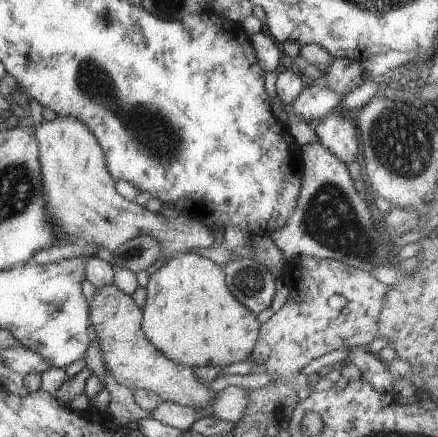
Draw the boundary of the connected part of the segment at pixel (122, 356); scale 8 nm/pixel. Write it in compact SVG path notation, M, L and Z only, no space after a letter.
M114 284L101 287L88 307L91 329L95 330L94 337L97 337L103 352L102 361L117 383L131 390L151 391L162 402L183 407L197 409L215 401L219 392L214 392L209 384L201 383L201 379L195 377L193 367L173 363L145 337L141 328L142 308L135 304L131 296L120 291Z

